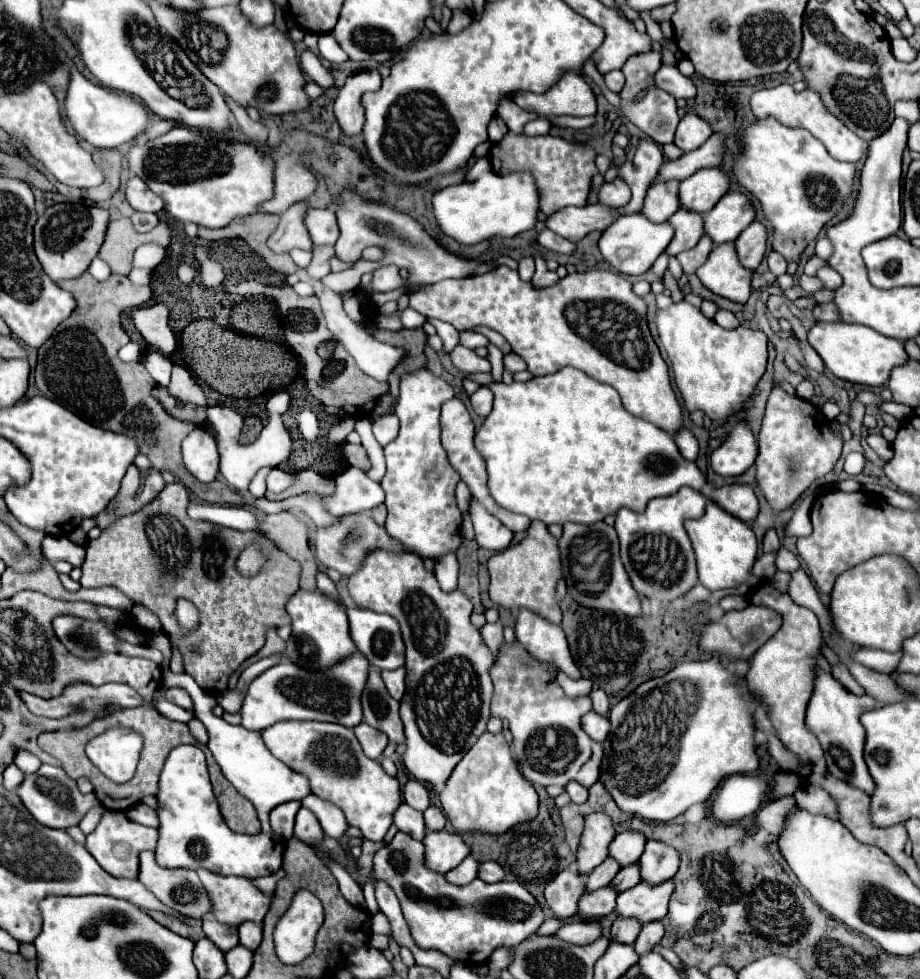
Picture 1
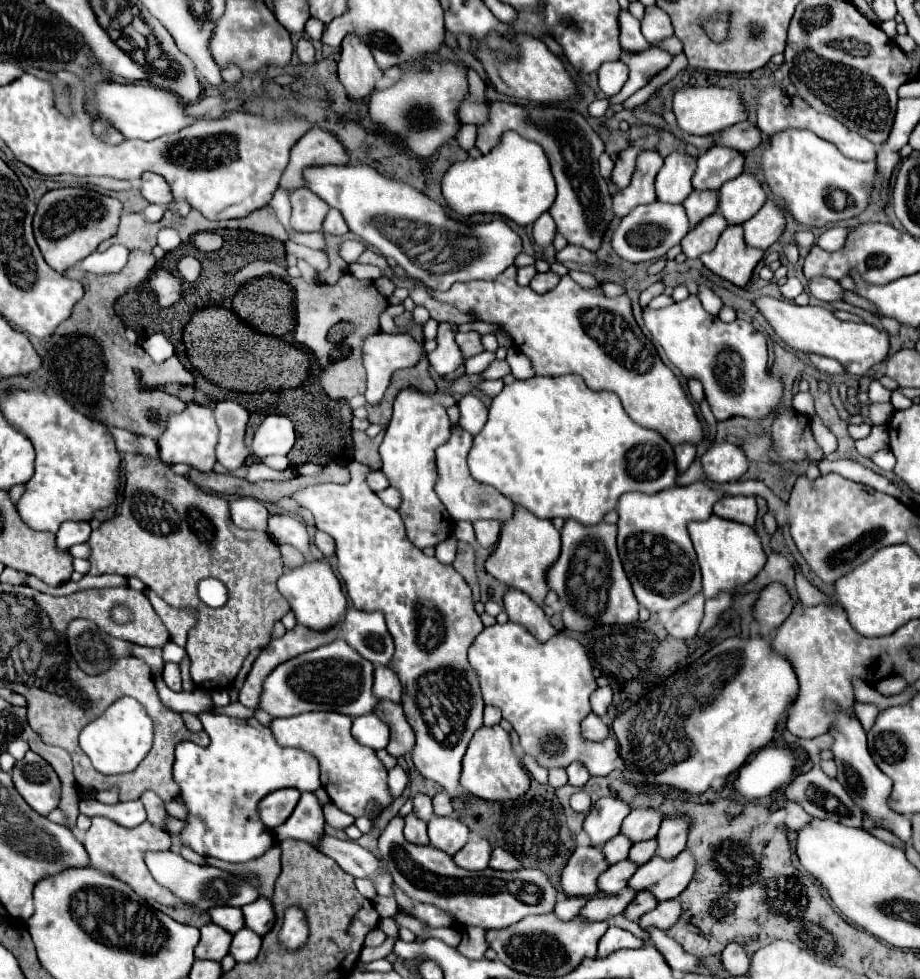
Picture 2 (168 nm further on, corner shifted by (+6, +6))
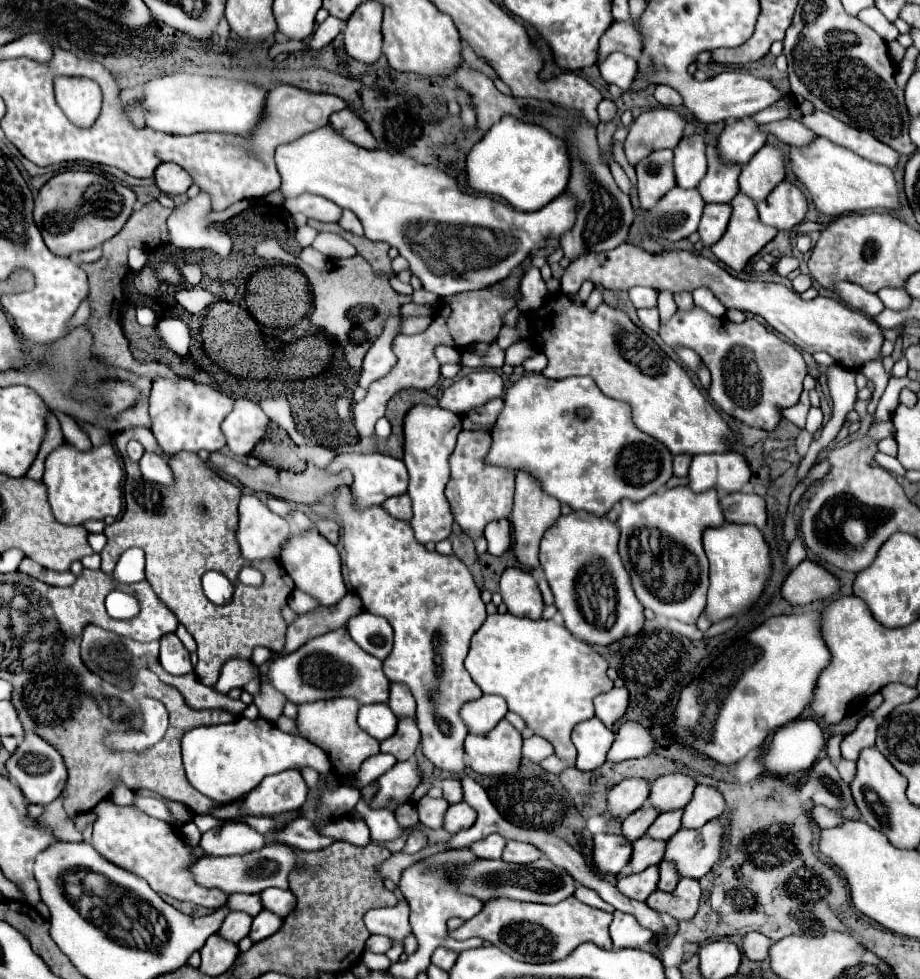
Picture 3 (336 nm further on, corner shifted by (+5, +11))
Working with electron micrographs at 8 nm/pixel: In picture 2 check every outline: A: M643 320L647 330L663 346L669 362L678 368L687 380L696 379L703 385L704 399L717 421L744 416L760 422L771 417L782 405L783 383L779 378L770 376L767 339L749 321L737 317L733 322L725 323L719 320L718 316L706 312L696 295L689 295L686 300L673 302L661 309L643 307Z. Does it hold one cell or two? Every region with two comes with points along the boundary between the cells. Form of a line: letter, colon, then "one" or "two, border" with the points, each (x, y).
A: one

